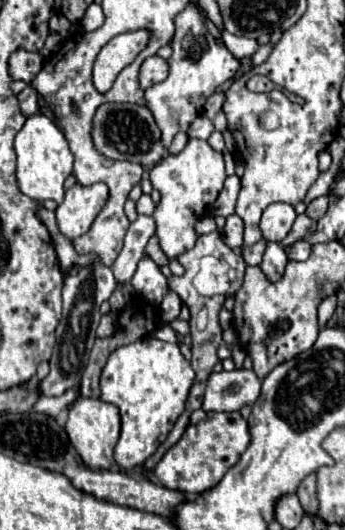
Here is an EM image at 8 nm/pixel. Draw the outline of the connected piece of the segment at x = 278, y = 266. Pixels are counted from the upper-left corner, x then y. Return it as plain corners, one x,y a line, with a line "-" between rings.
267,242
267,248
265,248
265,254
263,254
263,262
261,262
261,270
265,272
265,276
269,280
273,280
273,282
279,280
283,276
285,264
287,264
287,254
281,248
281,244

